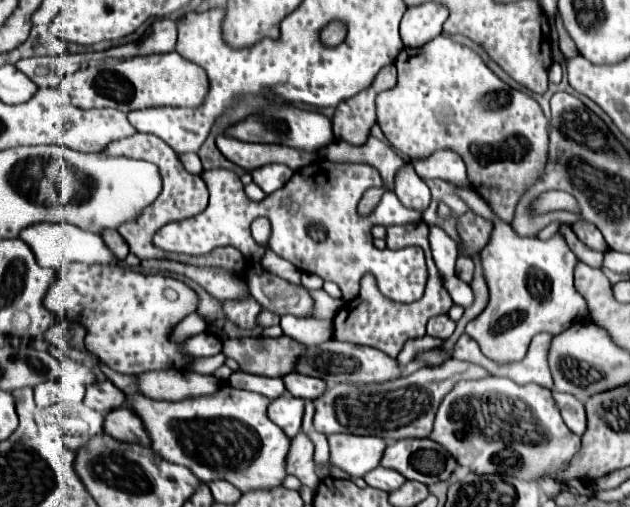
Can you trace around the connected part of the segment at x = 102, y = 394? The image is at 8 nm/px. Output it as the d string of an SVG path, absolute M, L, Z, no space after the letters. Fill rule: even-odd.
M103 381L99 385L91 385L87 387L87 395L85 395L85 405L107 415L113 409L121 407L125 403L125 395L119 387L115 387L111 381Z

